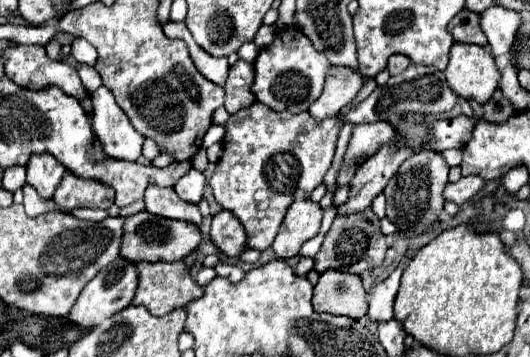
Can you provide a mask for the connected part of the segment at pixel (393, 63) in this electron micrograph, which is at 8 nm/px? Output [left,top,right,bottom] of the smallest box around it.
[388,53,410,75]

